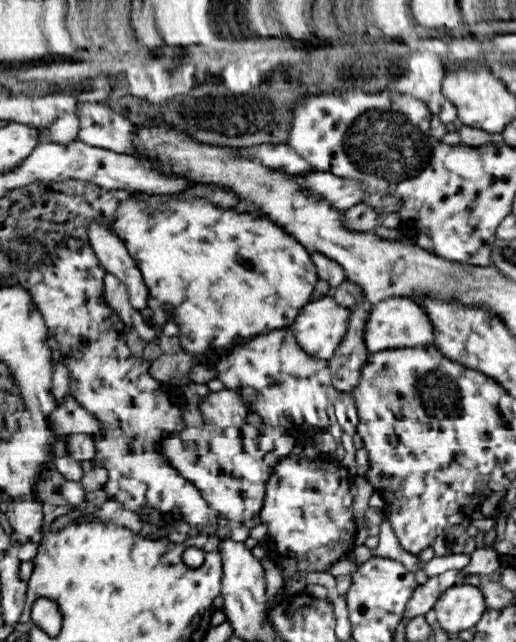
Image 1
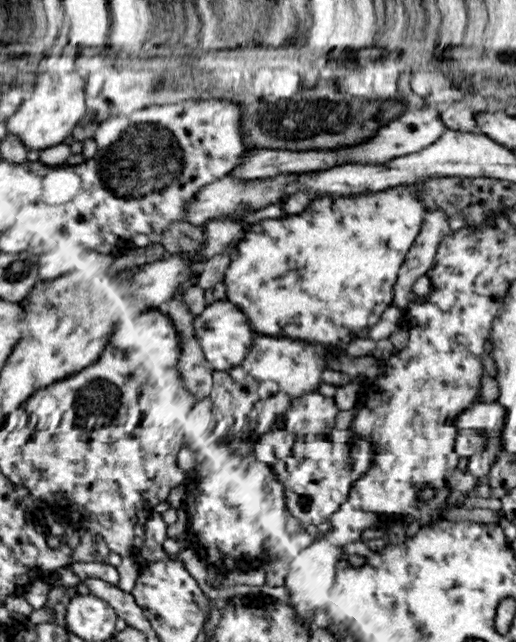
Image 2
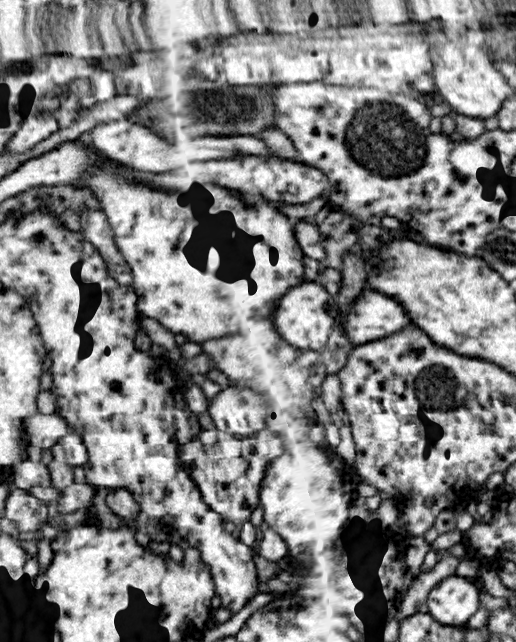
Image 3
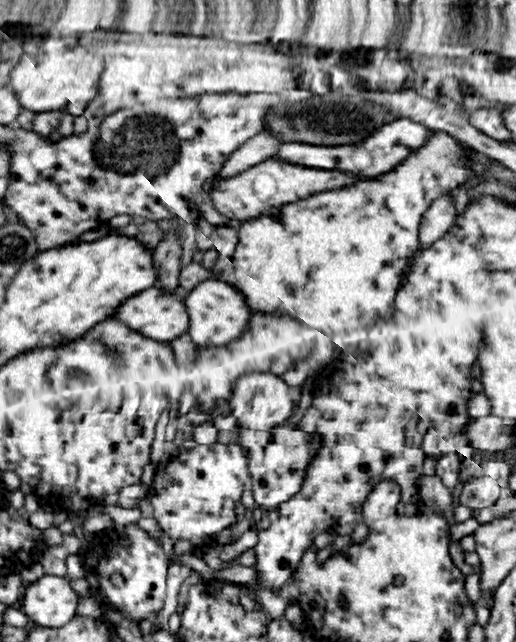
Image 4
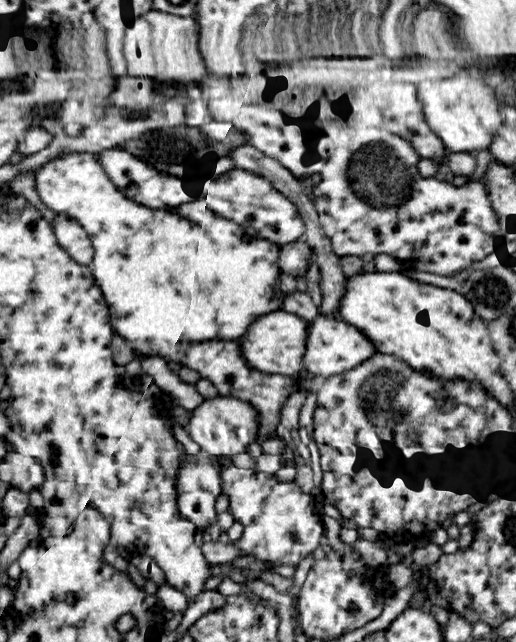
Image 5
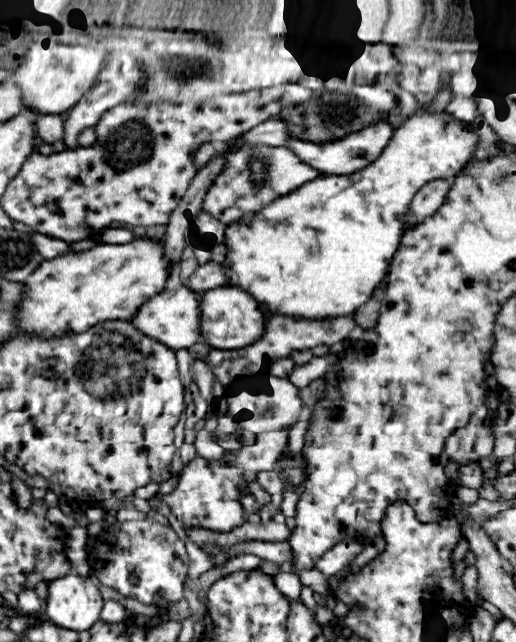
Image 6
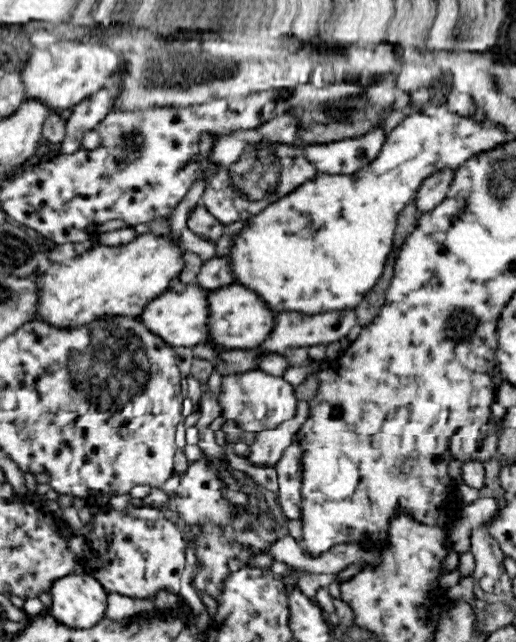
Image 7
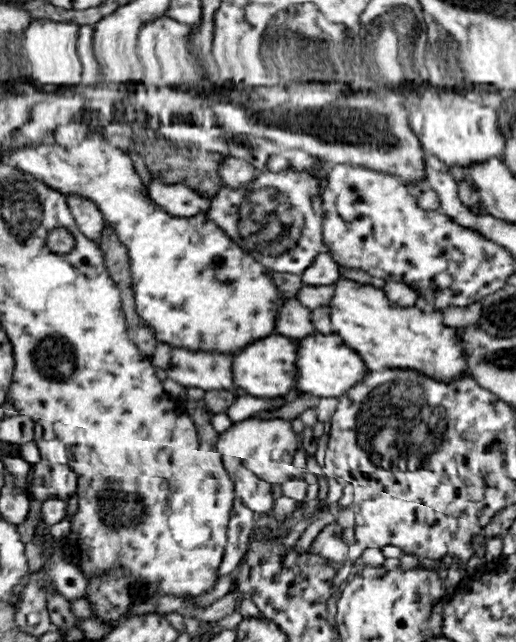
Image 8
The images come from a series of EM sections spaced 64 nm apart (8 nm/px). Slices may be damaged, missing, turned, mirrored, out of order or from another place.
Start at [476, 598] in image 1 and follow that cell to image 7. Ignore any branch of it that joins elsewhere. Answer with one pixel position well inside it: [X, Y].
[79, 602]

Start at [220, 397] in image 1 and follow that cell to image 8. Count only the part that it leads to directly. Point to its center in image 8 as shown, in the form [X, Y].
[259, 446]

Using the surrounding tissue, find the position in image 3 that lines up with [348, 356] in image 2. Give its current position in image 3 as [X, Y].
[192, 358]

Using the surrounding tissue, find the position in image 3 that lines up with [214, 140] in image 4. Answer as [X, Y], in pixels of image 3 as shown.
[314, 130]

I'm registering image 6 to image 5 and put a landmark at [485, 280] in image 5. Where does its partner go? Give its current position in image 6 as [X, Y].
[17, 244]

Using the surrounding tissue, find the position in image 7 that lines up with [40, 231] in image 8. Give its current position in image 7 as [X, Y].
[482, 198]

